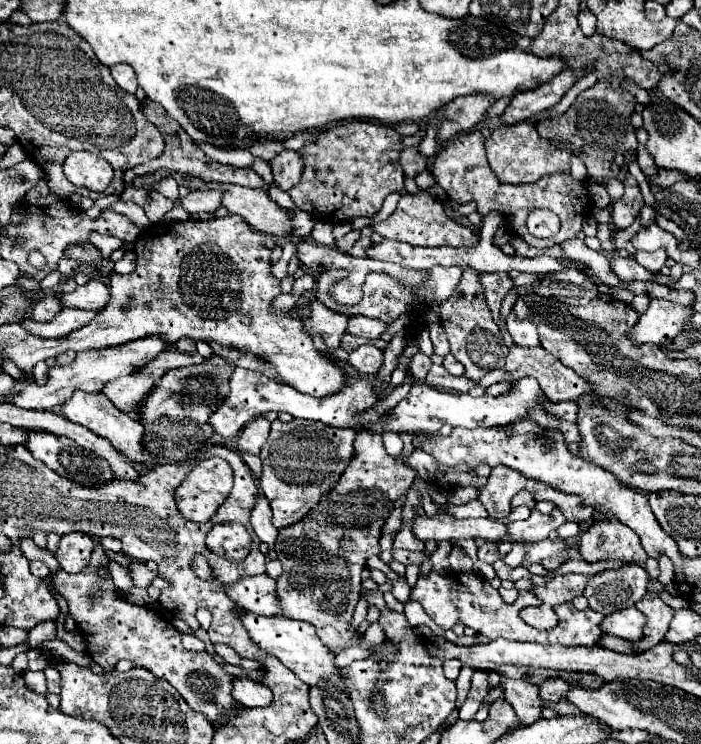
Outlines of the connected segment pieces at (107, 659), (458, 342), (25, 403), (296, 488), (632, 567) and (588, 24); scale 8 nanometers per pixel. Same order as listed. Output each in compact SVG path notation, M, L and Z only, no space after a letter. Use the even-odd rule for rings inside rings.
M96 542L92 552L92 562L80 574L66 574L60 570L54 574L54 586L64 596L68 606L76 606L76 624L80 626L84 638L90 644L92 660L102 666L106 672L112 672L118 660L126 658L134 666L150 670L156 678L172 684L186 704L192 710L198 710L212 724L222 724L226 718L236 714L238 702L232 698L232 676L214 662L208 652L190 652L182 646L178 630L164 616L158 616L156 610L146 606L134 606L116 596L116 588L110 578L100 578L98 568L108 566L108 558L102 546ZM94 590L102 592L98 602L90 602L90 594Z
M470 268L464 270L456 292L450 300L442 302L440 306L440 322L444 326L444 332L450 342L450 350L454 358L464 364L464 376L478 382L484 374L488 374L494 368L502 368L506 362L508 348L504 346L502 334L492 320L492 312L486 306L486 300L482 296L482 284L478 282L478 274Z
M142 338L142 340L132 340L126 342L122 346L114 346L108 350L90 350L84 354L78 354L76 360L70 366L54 366L50 368L48 374L48 384L46 386L36 386L36 384L28 384L20 394L12 394L6 400L20 406L20 408L30 408L30 410L52 410L54 406L62 404L64 400L70 398L70 394L78 388L82 392L102 392L104 386L120 376L128 376L134 374L134 370L144 368L148 362L152 362L168 344L164 342L164 338Z
M280 420L272 422L270 436L260 452L260 460L262 460L262 492L270 502L270 508L274 514L272 524L278 530L306 518L306 514L314 510L314 506L318 506L320 498L326 496L334 488L340 474L344 472L344 468L354 456L354 434L356 434L354 430L332 428L322 422L310 422L310 420L292 420L288 424Z
M628 564L618 570L596 574L588 582L584 596L588 598L592 610L606 616L634 606L646 594L646 586L646 570L638 564Z
M584 10L578 14L578 24L586 36L592 36L596 32L596 18L590 10Z

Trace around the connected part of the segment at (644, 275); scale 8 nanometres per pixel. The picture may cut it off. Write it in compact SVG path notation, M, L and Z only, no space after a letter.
M614 256L610 260L612 270L618 274L620 280L654 280L654 272L648 272L646 268L642 268L634 258L622 258L622 256Z

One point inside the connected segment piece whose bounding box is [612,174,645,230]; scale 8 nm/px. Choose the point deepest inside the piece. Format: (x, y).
(625, 209)

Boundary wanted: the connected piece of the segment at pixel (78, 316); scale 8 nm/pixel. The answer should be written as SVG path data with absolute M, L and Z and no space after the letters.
M62 308L52 322L34 322L32 318L26 318L20 324L24 326L26 332L34 334L36 338L62 338L62 336L86 326L94 316L96 316L96 312Z

